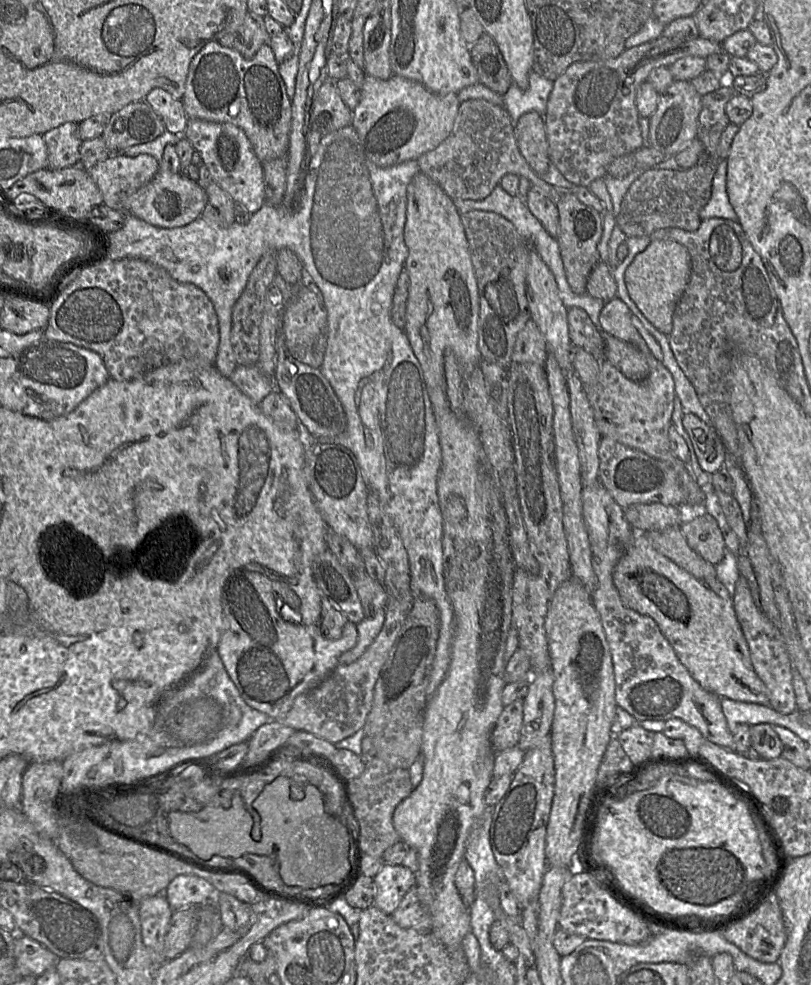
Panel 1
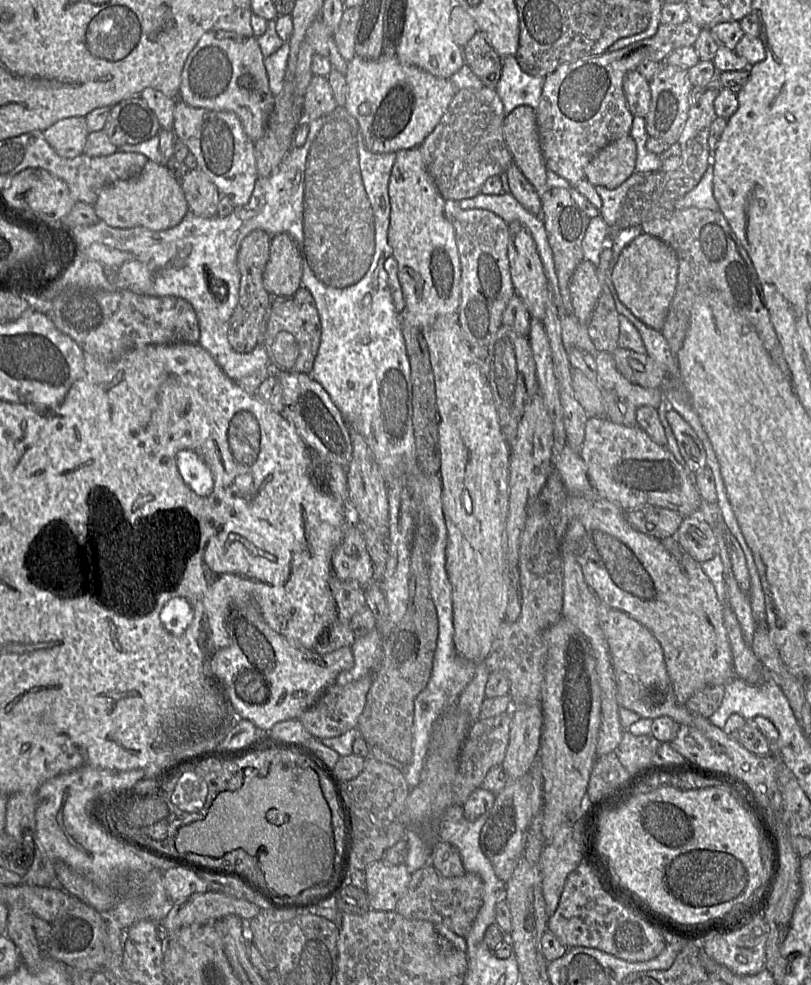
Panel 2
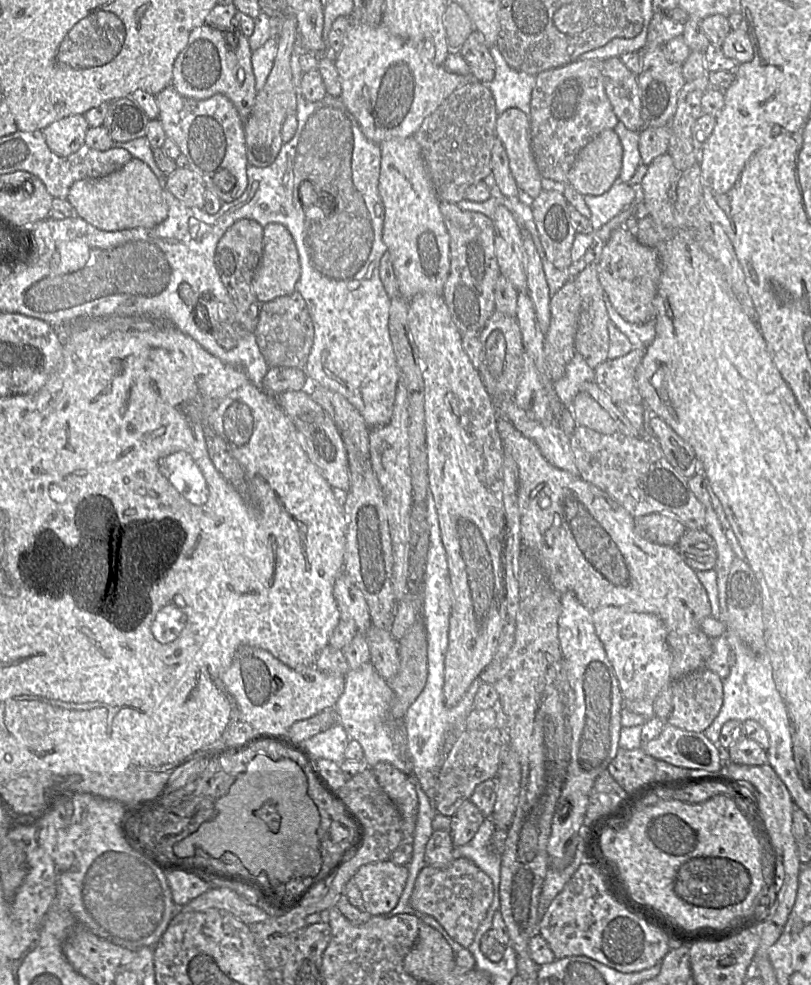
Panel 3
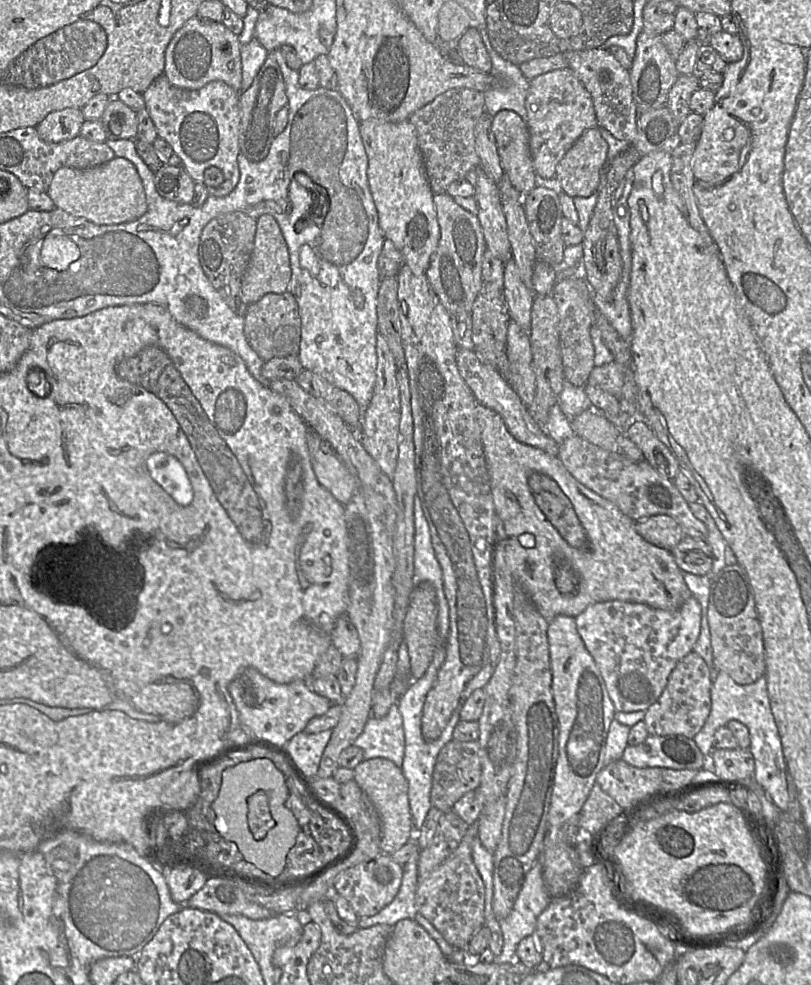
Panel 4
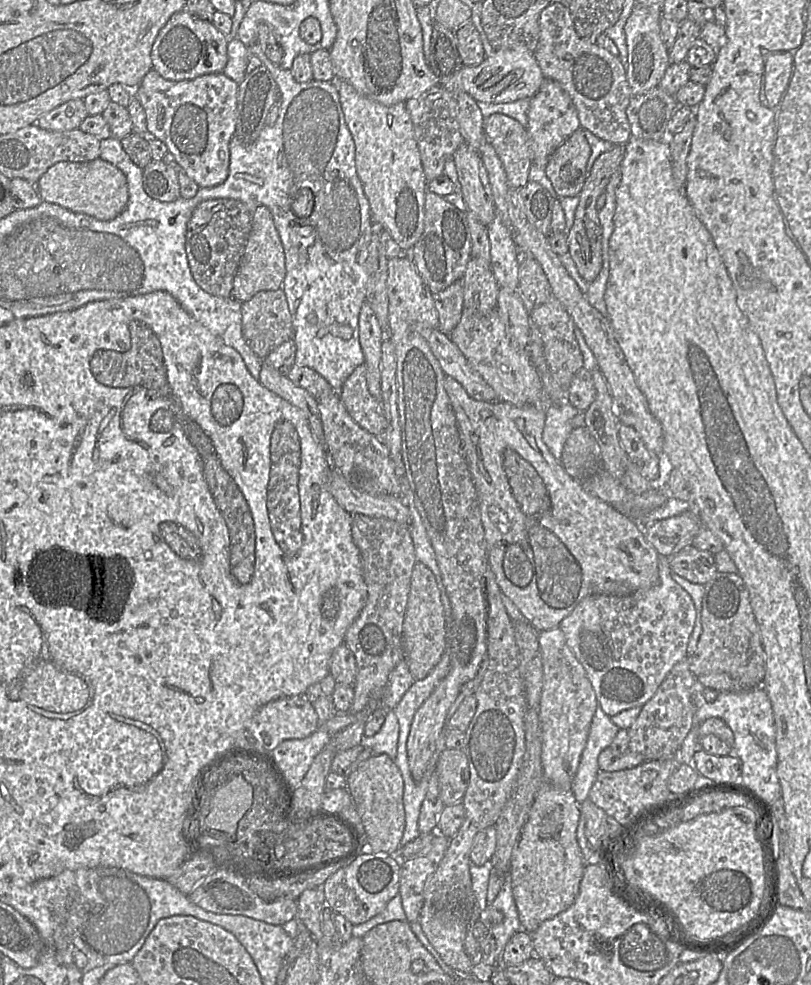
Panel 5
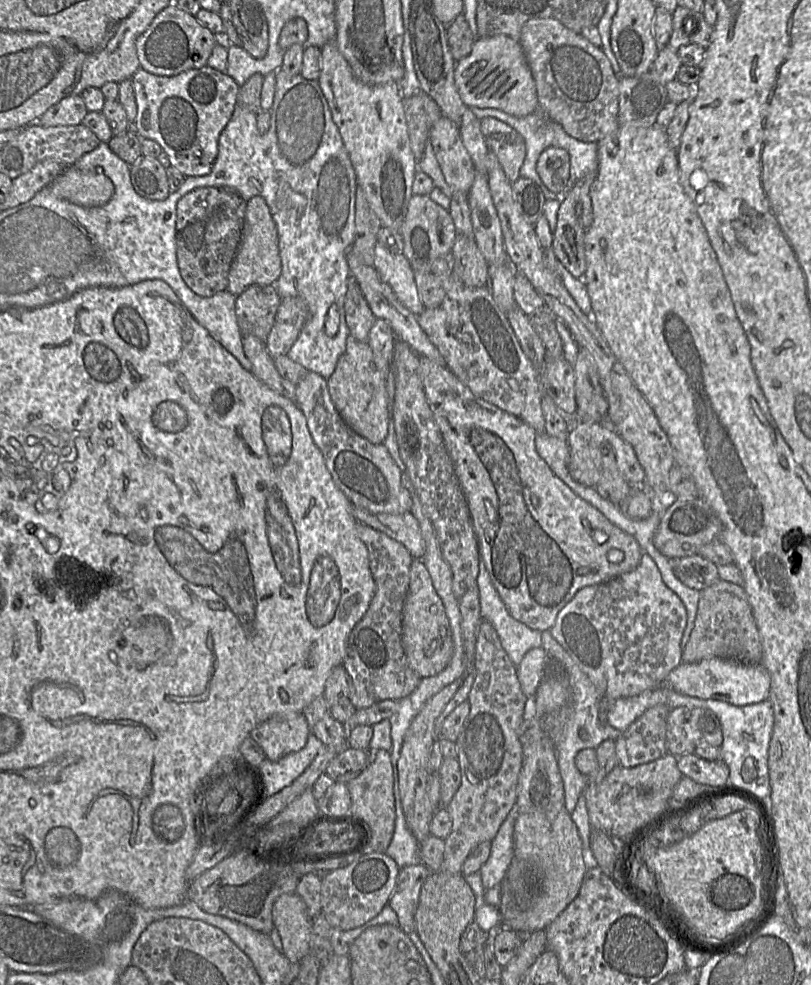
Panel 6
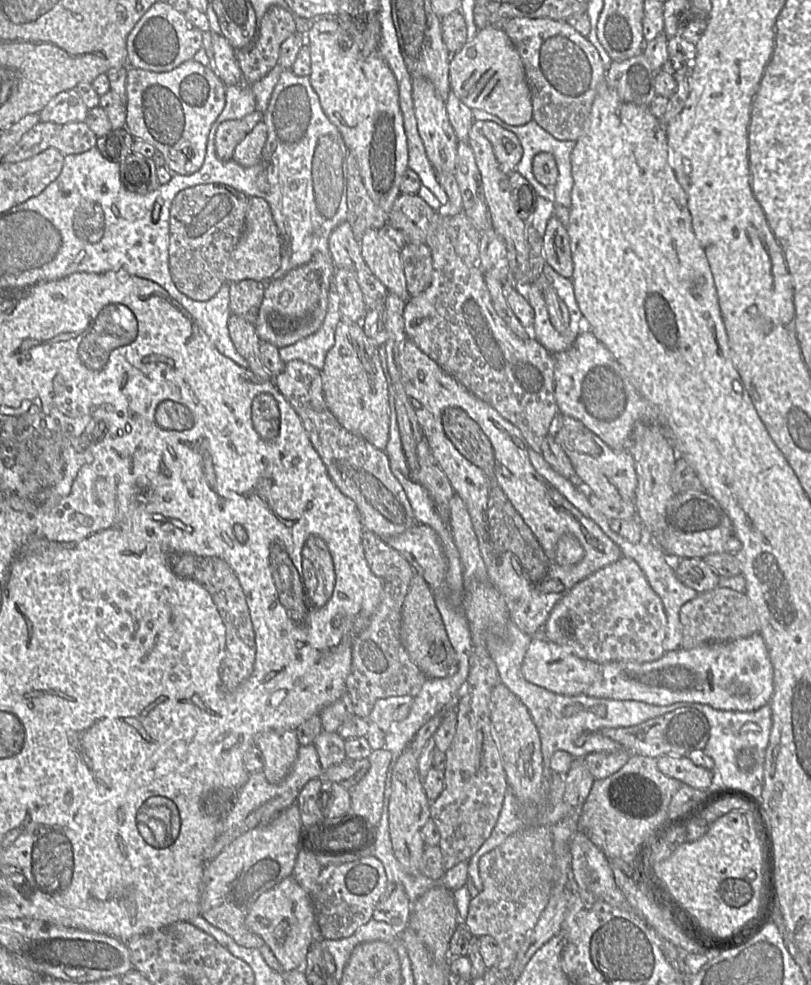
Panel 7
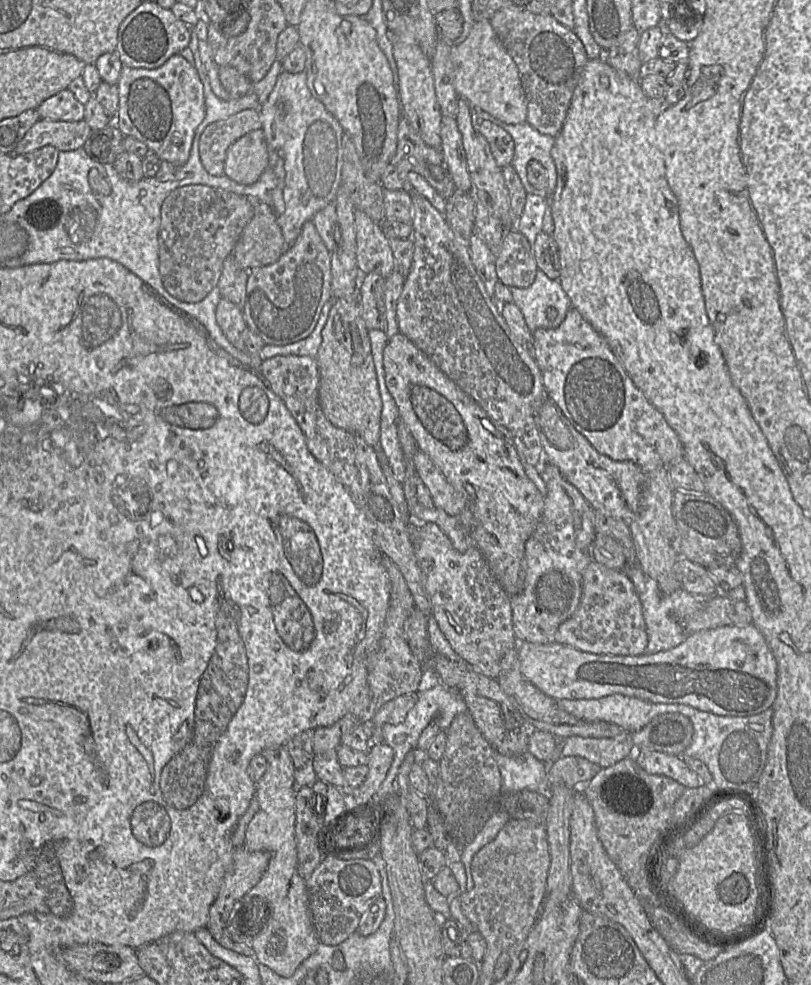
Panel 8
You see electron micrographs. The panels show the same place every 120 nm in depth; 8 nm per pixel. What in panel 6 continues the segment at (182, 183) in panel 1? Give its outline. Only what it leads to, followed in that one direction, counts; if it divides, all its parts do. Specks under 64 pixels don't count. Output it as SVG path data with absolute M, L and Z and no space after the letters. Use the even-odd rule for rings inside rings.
M66 167L49 185L58 198L83 207L97 207L110 201L115 187L104 173L81 171Z

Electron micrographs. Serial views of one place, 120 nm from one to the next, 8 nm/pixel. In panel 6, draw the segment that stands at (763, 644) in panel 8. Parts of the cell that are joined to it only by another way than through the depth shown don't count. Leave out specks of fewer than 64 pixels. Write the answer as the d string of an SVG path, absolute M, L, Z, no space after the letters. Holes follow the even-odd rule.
M541 647L530 649L522 658L517 671L523 694L534 698L541 681L547 675L548 653ZM710 658L697 663L681 662L669 673L665 685L680 694L691 697L746 706L769 699L771 679L769 672L762 664L748 665L723 658Z

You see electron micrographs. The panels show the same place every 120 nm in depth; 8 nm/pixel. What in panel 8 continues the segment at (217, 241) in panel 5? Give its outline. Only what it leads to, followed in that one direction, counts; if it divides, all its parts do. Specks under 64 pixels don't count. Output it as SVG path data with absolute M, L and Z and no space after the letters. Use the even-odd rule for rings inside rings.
M192 184L174 189L161 205L158 233L159 273L166 291L186 303L197 303L203 300L217 287L223 262L232 255L242 230L253 213L252 199L221 188Z

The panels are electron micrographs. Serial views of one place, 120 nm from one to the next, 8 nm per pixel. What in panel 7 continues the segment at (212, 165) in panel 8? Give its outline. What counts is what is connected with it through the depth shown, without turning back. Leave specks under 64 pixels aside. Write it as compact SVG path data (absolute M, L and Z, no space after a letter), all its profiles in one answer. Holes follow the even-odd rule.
M256 110L241 119L223 121L215 133L216 156L222 161L232 159L235 147L263 121L263 117L264 113Z

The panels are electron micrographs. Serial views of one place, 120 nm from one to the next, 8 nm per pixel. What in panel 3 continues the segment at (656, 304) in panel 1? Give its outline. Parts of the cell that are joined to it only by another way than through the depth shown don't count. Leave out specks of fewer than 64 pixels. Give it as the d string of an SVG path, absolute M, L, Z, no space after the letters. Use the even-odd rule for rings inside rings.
M620 227L612 232L596 264L599 281L617 312L633 323L645 323L652 320L661 274L659 253L642 244L626 227Z

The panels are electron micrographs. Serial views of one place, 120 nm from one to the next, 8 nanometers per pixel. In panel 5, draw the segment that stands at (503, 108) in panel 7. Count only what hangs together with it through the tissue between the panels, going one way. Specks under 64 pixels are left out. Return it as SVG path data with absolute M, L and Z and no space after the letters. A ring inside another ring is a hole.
M527 48L495 50L476 66L463 66L459 71L463 90L476 102L508 103L532 98L539 90L544 76L532 51Z

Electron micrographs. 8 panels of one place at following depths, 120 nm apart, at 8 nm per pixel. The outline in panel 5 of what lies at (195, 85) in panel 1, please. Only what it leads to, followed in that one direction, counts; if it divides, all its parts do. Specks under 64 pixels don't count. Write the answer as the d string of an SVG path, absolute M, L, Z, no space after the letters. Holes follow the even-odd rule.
M186 10L175 13L159 32L152 50L153 69L172 81L191 80L206 74L223 73L227 64L228 37L210 21L198 18Z

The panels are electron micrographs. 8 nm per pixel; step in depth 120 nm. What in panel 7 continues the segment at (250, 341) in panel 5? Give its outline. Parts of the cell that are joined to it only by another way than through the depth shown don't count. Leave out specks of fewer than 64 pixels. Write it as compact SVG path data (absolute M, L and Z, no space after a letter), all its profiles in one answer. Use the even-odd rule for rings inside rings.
M245 279L228 284L231 313L254 325L263 301L266 282Z

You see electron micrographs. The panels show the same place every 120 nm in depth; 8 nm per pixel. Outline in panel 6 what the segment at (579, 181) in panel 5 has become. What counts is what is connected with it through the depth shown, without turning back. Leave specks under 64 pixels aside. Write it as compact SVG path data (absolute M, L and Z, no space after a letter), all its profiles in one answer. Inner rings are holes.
M548 147L539 156L537 173L554 193L564 192L570 185L570 155L559 147Z

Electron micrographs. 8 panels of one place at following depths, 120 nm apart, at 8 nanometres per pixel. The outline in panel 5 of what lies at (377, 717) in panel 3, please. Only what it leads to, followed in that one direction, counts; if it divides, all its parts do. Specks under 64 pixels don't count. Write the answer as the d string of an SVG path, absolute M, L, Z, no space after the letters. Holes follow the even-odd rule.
M392 710L387 711L380 730L373 736L362 736L360 745L371 749L372 756L387 754L393 760L397 755L399 723Z

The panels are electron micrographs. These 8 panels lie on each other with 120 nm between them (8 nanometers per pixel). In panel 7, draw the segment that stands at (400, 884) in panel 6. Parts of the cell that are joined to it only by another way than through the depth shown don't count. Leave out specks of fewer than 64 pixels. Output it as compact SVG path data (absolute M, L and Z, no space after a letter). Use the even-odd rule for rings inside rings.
M388 882L373 911L372 919L390 924L399 936L409 925L411 906L412 903L403 886Z

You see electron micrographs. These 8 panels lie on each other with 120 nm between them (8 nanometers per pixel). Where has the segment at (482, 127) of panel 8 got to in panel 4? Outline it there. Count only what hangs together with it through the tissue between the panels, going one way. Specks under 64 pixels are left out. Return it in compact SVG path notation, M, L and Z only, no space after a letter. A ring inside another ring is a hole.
M500 110L492 116L491 130L505 176L521 196L526 195L537 186L526 121L515 111Z

